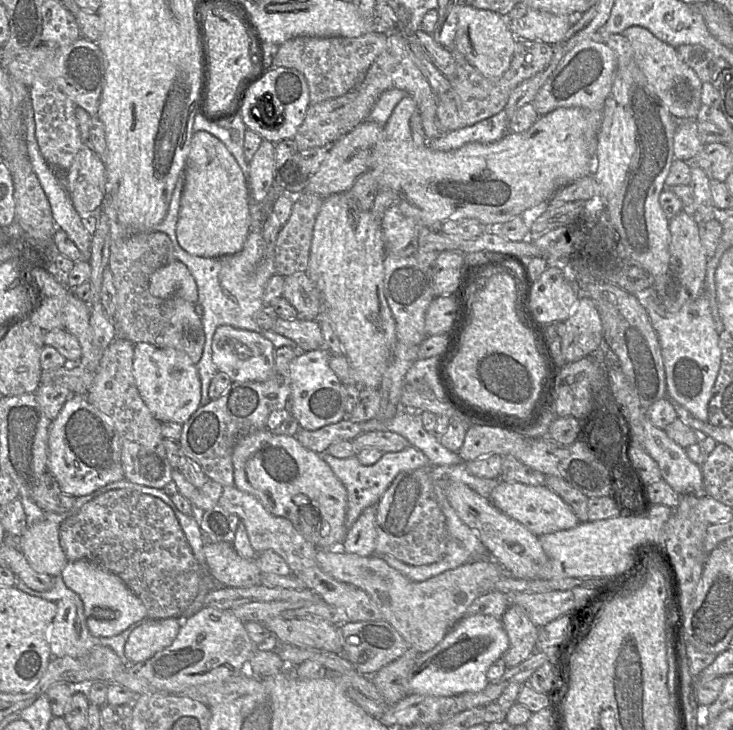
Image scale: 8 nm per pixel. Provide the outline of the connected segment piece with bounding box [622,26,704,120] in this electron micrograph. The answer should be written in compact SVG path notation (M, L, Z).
M631 26L622 33L630 42L635 60L647 83L675 119L703 119L702 82L678 56L676 48L659 40L646 28Z

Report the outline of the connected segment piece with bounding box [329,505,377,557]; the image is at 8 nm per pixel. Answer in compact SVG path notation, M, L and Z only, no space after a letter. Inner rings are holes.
M377 505L365 508L359 514L357 521L348 530L346 538L344 539L342 544L338 547L338 549L329 551L340 551L349 554L355 554L361 557L372 556L375 552L376 538L377 538L376 512L377 512Z

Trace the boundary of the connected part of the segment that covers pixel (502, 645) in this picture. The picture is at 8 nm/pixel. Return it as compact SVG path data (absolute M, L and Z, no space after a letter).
M487 615L465 616L432 650L419 653L409 680L409 691L411 694L433 696L455 696L464 692L479 692L489 683L487 678L489 667L503 657L508 647L509 639L500 618Z

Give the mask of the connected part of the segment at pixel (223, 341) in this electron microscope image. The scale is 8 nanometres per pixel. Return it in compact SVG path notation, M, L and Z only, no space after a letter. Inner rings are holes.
M222 325L212 340L212 361L232 382L263 382L275 373L274 345L261 333Z

